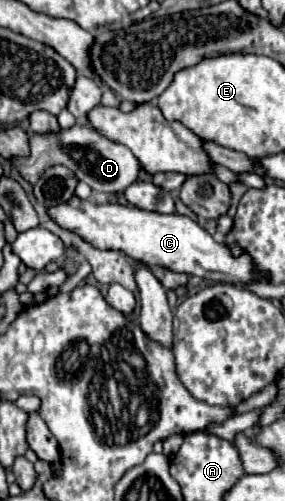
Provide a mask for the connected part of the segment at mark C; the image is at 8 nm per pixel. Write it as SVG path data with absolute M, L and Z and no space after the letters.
M72 196L68 202L62 202L58 206L46 208L48 216L64 230L70 230L78 234L84 242L96 246L98 250L120 250L122 254L144 262L146 266L164 266L172 272L184 272L188 276L200 276L206 280L214 282L228 282L228 284L244 284L244 282L256 282L256 280L266 280L264 274L254 270L252 258L244 252L240 258L234 258L228 250L228 246L218 244L200 224L194 220L180 216L180 214L158 214L158 212L148 212L140 210L134 206L122 206L122 204L92 204L88 200L80 200L78 196Z

